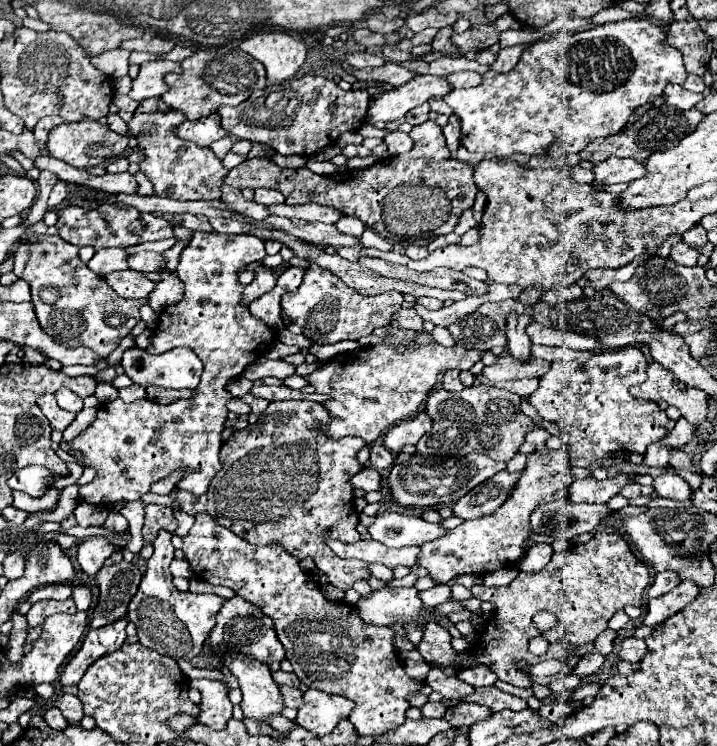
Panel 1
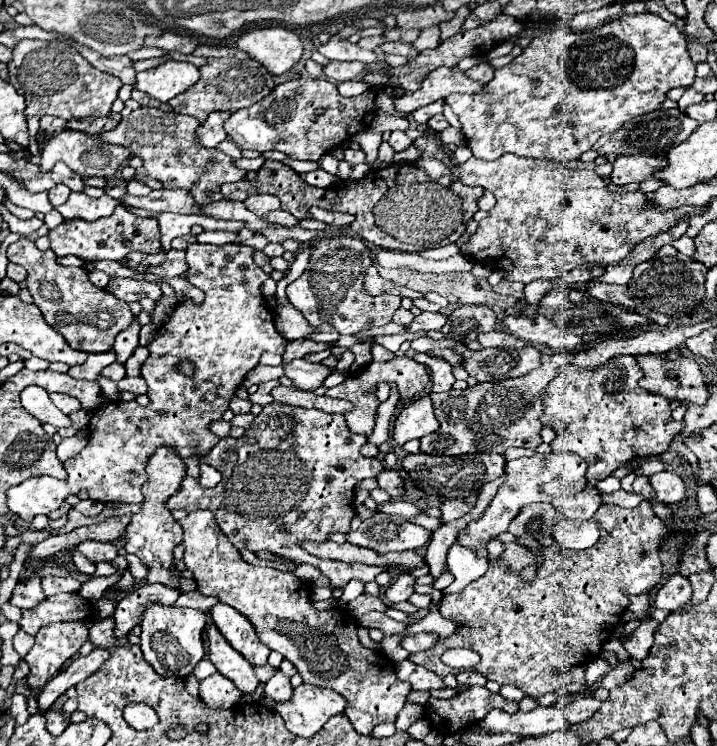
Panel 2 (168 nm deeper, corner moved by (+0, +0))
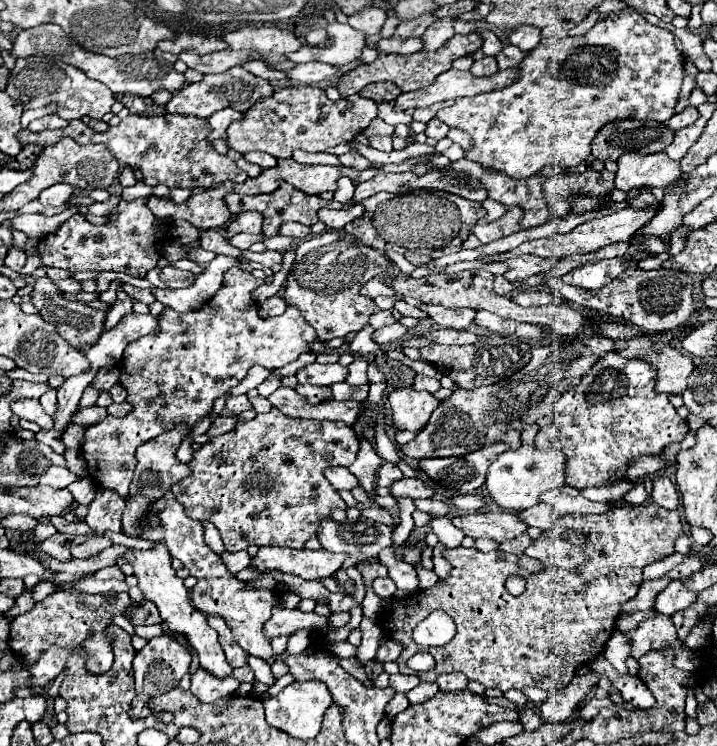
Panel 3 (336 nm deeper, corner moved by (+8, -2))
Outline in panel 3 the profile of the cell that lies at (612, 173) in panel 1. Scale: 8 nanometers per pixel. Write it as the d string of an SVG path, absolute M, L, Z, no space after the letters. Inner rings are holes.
M627 152L619 160L615 186L623 192L633 188L665 188L679 180L681 168L665 152L639 154Z

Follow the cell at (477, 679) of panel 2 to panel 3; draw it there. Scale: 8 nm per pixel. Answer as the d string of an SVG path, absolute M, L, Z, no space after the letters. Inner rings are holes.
M451 672L451 674L441 674L437 678L437 686L443 692L459 692L467 688L467 678L459 672Z

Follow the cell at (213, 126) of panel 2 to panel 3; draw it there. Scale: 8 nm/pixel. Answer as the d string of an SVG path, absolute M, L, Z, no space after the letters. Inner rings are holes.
M223 108L219 112L215 112L211 118L209 118L209 124L211 124L211 134L209 134L209 142L215 142L217 138L223 138L225 132L227 132L227 126L235 120L243 118L243 112L237 112L233 108Z

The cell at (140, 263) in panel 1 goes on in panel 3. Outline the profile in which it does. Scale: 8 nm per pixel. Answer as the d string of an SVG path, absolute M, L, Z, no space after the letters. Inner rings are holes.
M167 264L165 268L161 268L161 274L159 278L173 290L177 288L189 288L193 282L195 282L195 276L191 272L183 272L171 264Z

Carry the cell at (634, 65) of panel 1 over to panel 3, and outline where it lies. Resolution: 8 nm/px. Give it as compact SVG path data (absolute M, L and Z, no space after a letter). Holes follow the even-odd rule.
M639 12L609 14L599 20L585 36L577 38L541 38L539 46L531 50L521 62L521 76L503 90L459 98L455 106L439 110L437 118L459 128L473 138L473 150L465 156L483 166L503 170L511 178L529 178L549 164L577 166L591 154L591 140L613 120L635 118L641 122L665 122L675 114L683 84L683 56L673 44L673 34L665 28L649 24Z

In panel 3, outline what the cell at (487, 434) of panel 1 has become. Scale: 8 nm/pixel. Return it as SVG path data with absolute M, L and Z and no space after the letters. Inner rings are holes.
M603 336L535 346L531 362L511 378L479 390L453 390L451 398L441 400L437 410L433 410L427 426L417 434L417 438L401 446L401 452L417 460L461 456L501 440L501 434L507 430L523 430L525 422L535 424L541 416L553 414L557 398L577 386L593 364L611 350L613 340Z

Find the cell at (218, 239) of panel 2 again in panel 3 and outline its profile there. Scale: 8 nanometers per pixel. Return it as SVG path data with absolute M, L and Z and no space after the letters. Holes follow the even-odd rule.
M235 234L233 238L229 238L229 244L233 244L239 250L247 250L251 244L255 242L263 242L263 236L253 236L253 234Z

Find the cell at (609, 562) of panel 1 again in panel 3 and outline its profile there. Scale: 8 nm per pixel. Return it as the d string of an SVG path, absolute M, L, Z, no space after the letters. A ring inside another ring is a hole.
M651 502L641 506L619 506L605 514L589 514L589 516L569 514L559 518L557 522L559 524L555 528L543 532L543 536L533 540L533 544L523 552L543 562L541 574L529 574L525 570L519 570L517 556L499 550L487 554L463 546L443 550L443 558L451 564L449 576L445 580L439 580L429 590L417 590L415 594L409 594L407 598L401 600L393 598L393 602L385 606L385 610L381 610L381 614L377 616L377 622L385 632L385 636L389 640L403 644L403 650L397 658L399 672L411 674L405 662L417 652L429 652L435 658L435 668L429 672L419 672L417 676L421 678L421 682L435 682L435 678L445 672L461 672L469 680L481 682L485 688L499 688L503 692L507 692L509 688L523 690L525 686L539 686L543 690L553 690L553 688L565 688L573 680L577 668L587 666L587 662L593 662L599 654L603 654L607 640L615 632L615 620L619 616L621 604L635 598L641 586L643 568L675 552L675 538L683 534L681 516L677 510L665 510ZM567 528L585 530L585 534L589 536L589 544L571 546L565 540L561 540L561 532ZM509 576L525 578L527 584L521 596L511 596L507 592L505 580ZM433 610L447 612L457 624L457 634L445 646L425 648L413 642L411 632Z

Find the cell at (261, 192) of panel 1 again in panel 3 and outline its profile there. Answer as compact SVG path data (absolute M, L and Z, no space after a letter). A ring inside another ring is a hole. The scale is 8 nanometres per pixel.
M243 212L239 216L235 216L229 226L227 226L227 234L235 236L239 232L247 232L247 234L261 234L261 224L263 218L259 216L259 212Z

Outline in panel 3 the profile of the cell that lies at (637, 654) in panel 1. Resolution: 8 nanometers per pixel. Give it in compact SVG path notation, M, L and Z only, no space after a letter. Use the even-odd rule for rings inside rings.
M655 614L653 618L647 618L639 624L637 630L627 632L631 638L631 656L639 660L643 654L651 650L661 650L663 646L677 648L681 642L677 640L677 630L671 620L671 616Z

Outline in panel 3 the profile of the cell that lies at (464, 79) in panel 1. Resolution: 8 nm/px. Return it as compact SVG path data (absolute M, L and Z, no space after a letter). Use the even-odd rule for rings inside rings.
M485 56L481 60L475 60L471 66L471 72L475 76L491 76L497 72L497 60L493 56Z

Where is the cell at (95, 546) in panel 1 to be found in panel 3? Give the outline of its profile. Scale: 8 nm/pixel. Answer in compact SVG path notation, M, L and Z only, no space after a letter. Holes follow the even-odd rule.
M97 536L97 538L87 538L83 544L75 544L71 548L71 554L73 558L91 558L99 552L103 552L105 548L109 548L113 542L105 536Z

